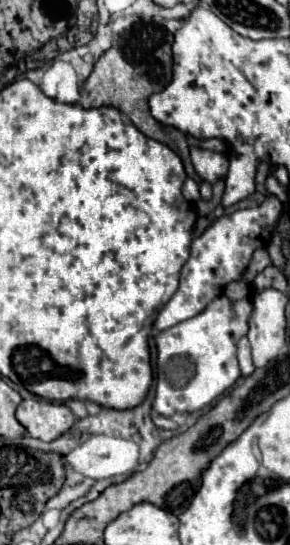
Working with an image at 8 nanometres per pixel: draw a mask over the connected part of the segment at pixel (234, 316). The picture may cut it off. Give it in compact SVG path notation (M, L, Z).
M222 295L222 297L214 299L200 315L166 329L156 337L156 349L158 349L156 369L158 369L158 373L156 373L156 397L154 397L154 403L152 403L154 411L158 411L164 417L170 417L174 413L200 411L240 379L240 367L238 367L238 357L236 357L236 341L242 335L248 333L250 311L252 311L250 299L242 299L242 301L232 303Z

